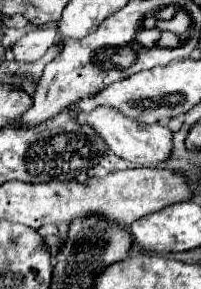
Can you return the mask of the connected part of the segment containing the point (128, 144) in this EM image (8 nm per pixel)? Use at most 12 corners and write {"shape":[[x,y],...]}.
{"shape":[[115,107],[71,109],[109,151],[135,165],[169,159],[167,125],[137,123]]}

